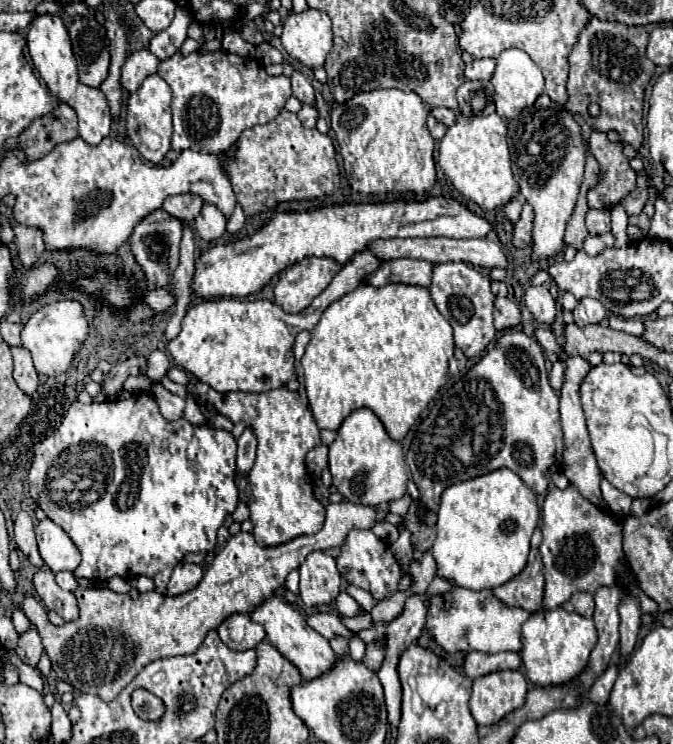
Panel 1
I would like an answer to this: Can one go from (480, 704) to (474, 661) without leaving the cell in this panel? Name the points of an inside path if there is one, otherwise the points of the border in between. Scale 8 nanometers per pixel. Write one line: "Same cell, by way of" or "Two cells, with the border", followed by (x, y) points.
Two cells, with the border (473, 680), (481, 678), (483, 677), (483, 675), (488, 675), (489, 673), (494, 673), (497, 671), (519, 670)

